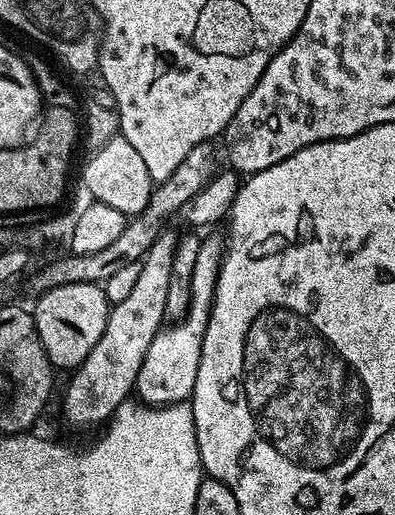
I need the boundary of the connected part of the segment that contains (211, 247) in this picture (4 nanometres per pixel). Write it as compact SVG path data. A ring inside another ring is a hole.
M214 235L205 236L202 239L200 253L196 253L196 269L192 269L190 304L186 310L186 316L158 331L156 337L152 337L152 345L148 345L148 353L144 353L144 365L140 365L140 373L134 385L134 391L142 398L139 400L143 404L167 407L173 403L187 402L193 395L196 369L200 369L204 329L208 327L208 317L212 313L212 301L216 293L218 274L222 268L223 254L223 240L221 243Z

